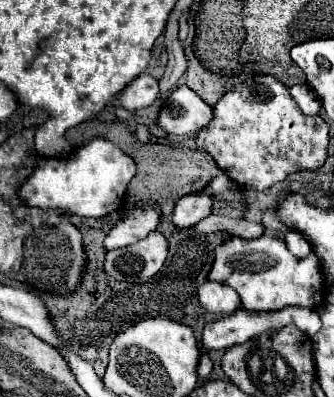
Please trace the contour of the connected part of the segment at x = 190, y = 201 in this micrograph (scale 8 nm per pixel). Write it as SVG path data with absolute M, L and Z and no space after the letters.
M197 192L197 194L189 194L185 198L181 198L171 214L171 222L177 228L187 228L197 224L199 220L203 220L205 216L211 214L211 196L205 192Z

